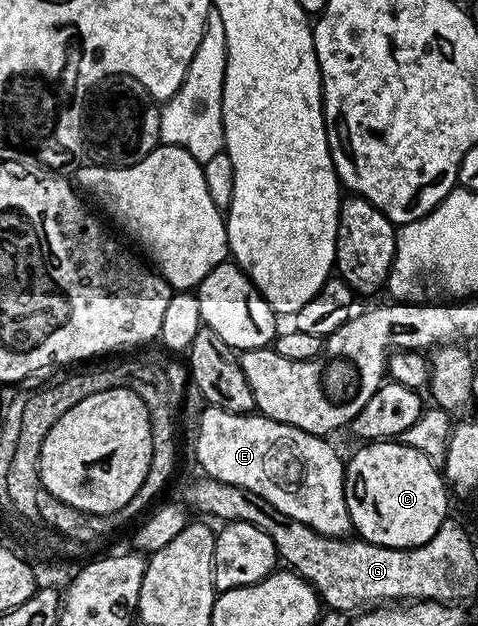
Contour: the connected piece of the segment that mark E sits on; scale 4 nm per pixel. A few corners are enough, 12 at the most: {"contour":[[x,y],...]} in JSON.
{"contour":[[210,405],[195,457],[328,537],[352,521],[330,440]]}

